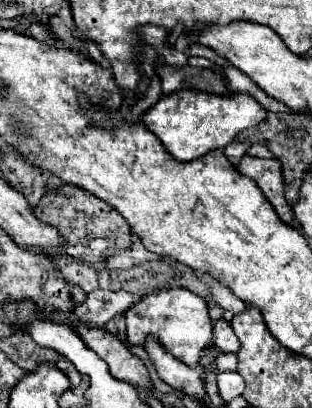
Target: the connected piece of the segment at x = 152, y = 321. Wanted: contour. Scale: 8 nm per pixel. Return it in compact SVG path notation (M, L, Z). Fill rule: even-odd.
M186 287L152 291L144 295L136 305L132 305L124 317L128 327L128 341L132 345L142 345L148 335L156 335L164 349L188 367L198 367L198 357L202 349L212 341L212 321L208 315L208 303Z

